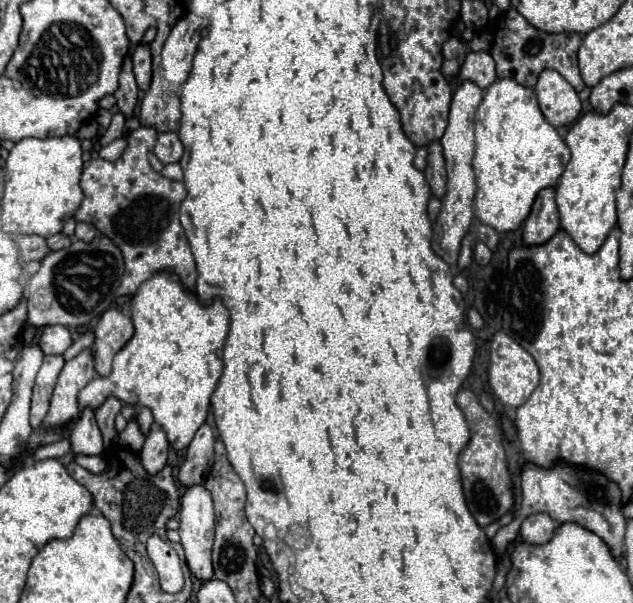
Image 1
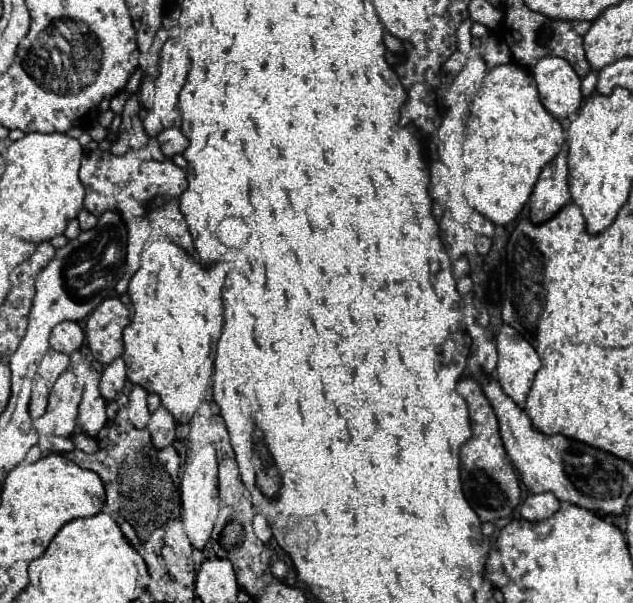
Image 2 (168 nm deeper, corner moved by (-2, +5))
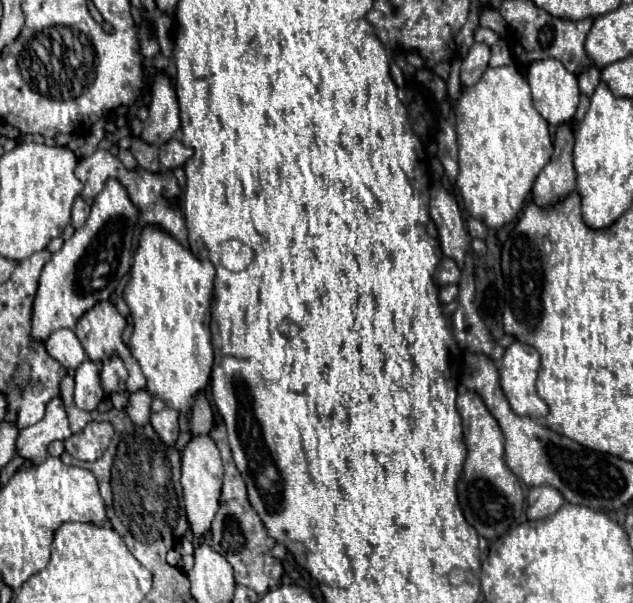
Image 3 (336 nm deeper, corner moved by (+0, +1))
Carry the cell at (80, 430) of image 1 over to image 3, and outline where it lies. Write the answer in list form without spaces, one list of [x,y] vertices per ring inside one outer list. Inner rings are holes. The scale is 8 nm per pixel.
[[[84,360],[76,368],[76,390],[74,390],[74,402],[80,410],[92,412],[98,408],[98,404],[104,398],[104,392],[100,388],[100,368],[92,360]]]

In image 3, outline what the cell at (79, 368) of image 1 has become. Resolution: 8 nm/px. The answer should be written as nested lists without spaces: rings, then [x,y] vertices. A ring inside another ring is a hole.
[[[56,396],[48,402],[46,414],[40,422],[20,430],[16,448],[18,448],[18,454],[22,454],[22,458],[26,458],[34,464],[40,464],[48,456],[46,448],[50,442],[66,440],[70,436],[72,436],[72,432],[68,426],[66,408],[64,408],[60,396]]]

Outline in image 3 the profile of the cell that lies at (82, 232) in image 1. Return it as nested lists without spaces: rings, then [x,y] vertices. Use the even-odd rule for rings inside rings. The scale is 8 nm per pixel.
[[[78,196],[76,202],[74,202],[74,206],[72,206],[72,226],[74,228],[84,226],[86,218],[88,218],[88,204]]]

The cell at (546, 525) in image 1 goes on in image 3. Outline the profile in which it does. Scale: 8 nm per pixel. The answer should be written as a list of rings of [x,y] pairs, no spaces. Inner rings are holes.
[[[552,486],[532,488],[526,500],[528,500],[526,514],[530,520],[542,520],[546,516],[552,516],[564,504],[564,498]]]

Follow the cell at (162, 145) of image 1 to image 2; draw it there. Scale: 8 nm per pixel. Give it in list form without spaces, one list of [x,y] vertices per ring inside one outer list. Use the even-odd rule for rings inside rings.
[[[164,128],[156,138],[160,140],[160,146],[162,146],[162,152],[166,154],[166,158],[172,158],[174,154],[184,152],[188,146],[188,140],[180,132],[180,128]]]

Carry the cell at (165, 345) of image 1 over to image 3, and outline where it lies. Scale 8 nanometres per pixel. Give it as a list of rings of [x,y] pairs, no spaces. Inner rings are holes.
[[[146,226],[130,268],[124,300],[134,320],[130,352],[146,376],[146,390],[178,414],[192,410],[196,396],[206,390],[214,364],[210,308],[214,298],[214,266],[196,258],[170,234]]]

